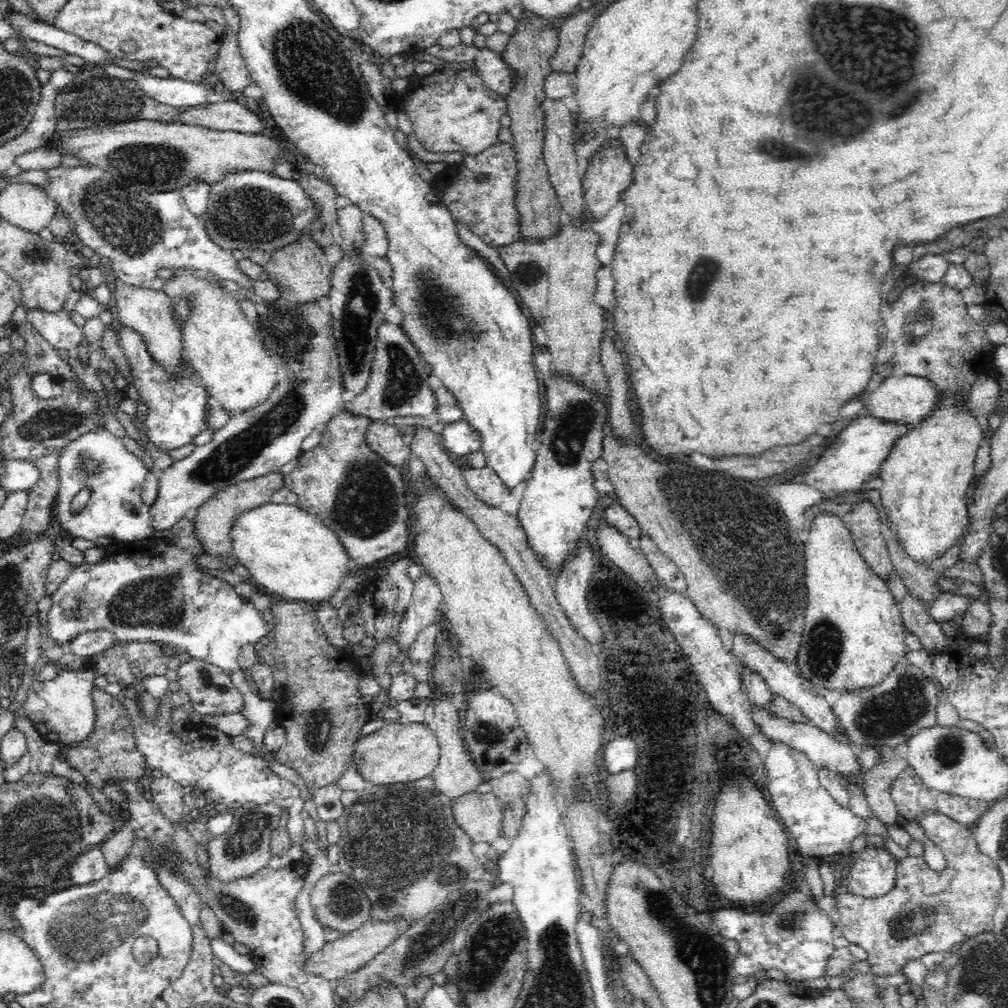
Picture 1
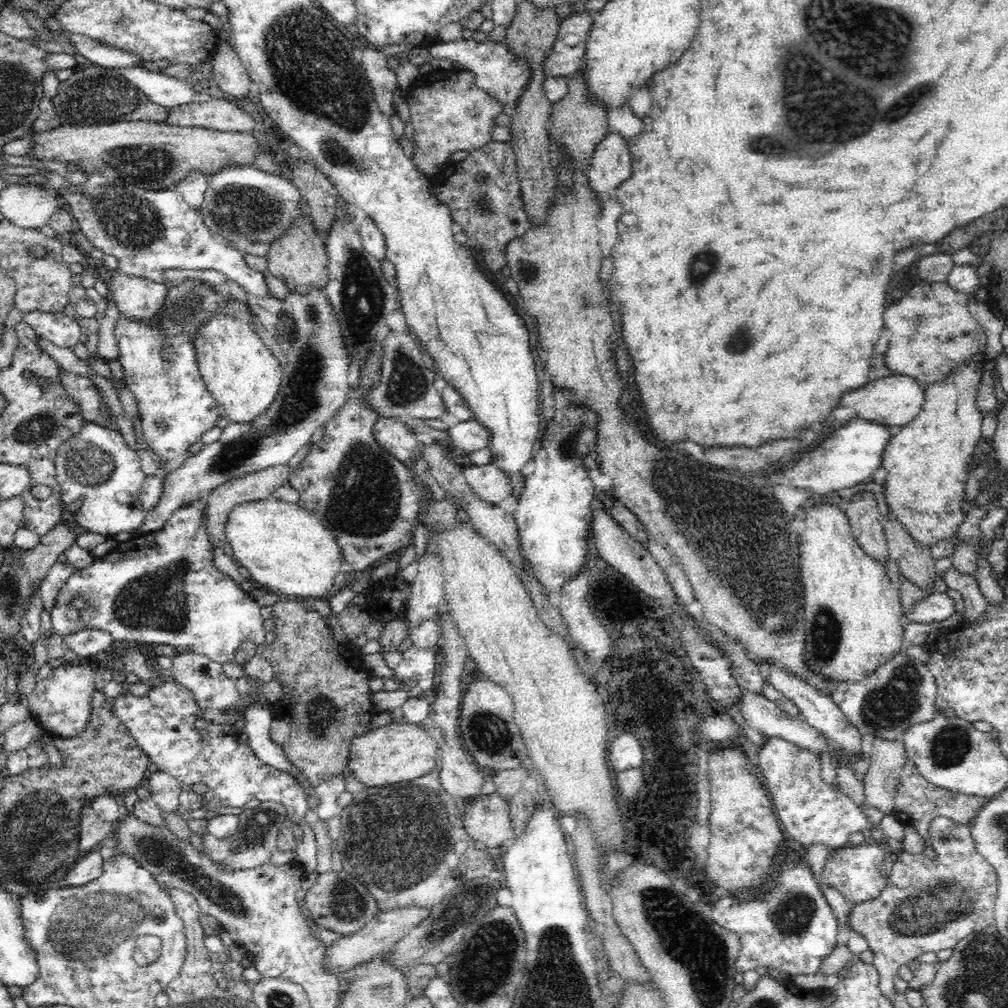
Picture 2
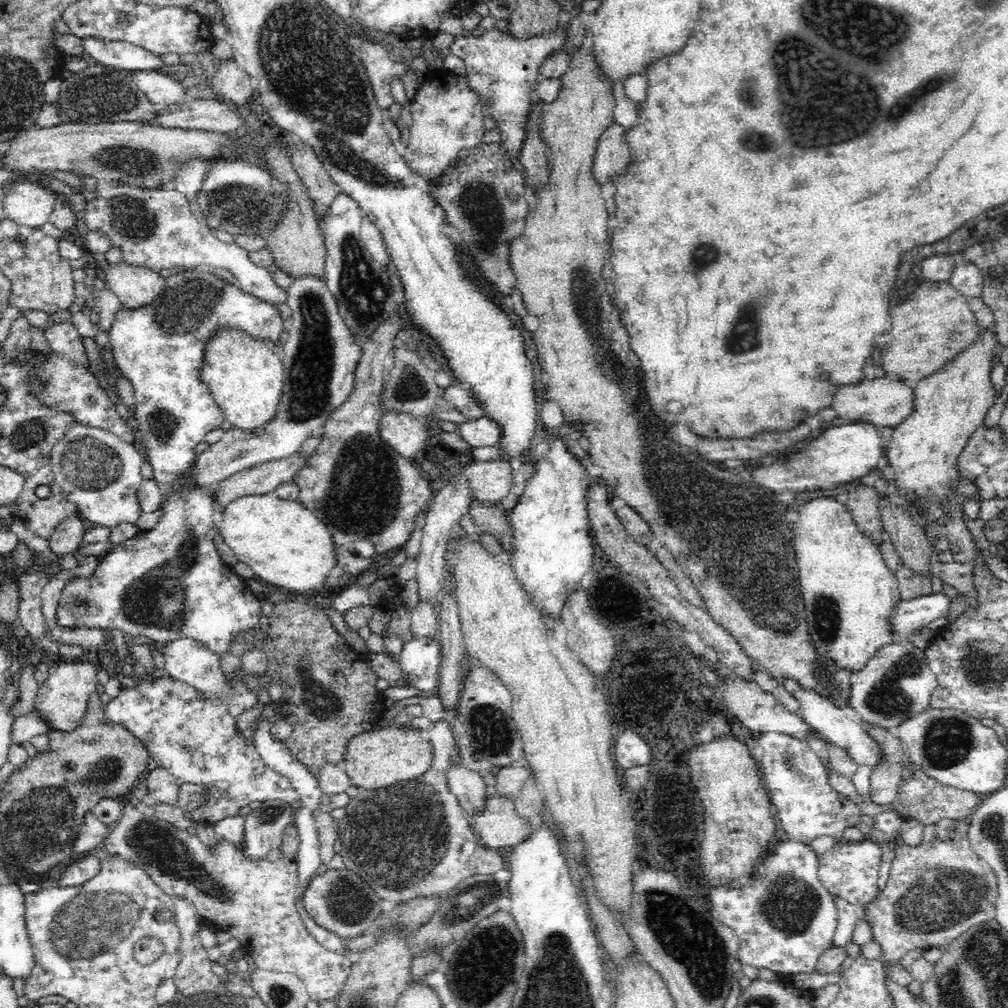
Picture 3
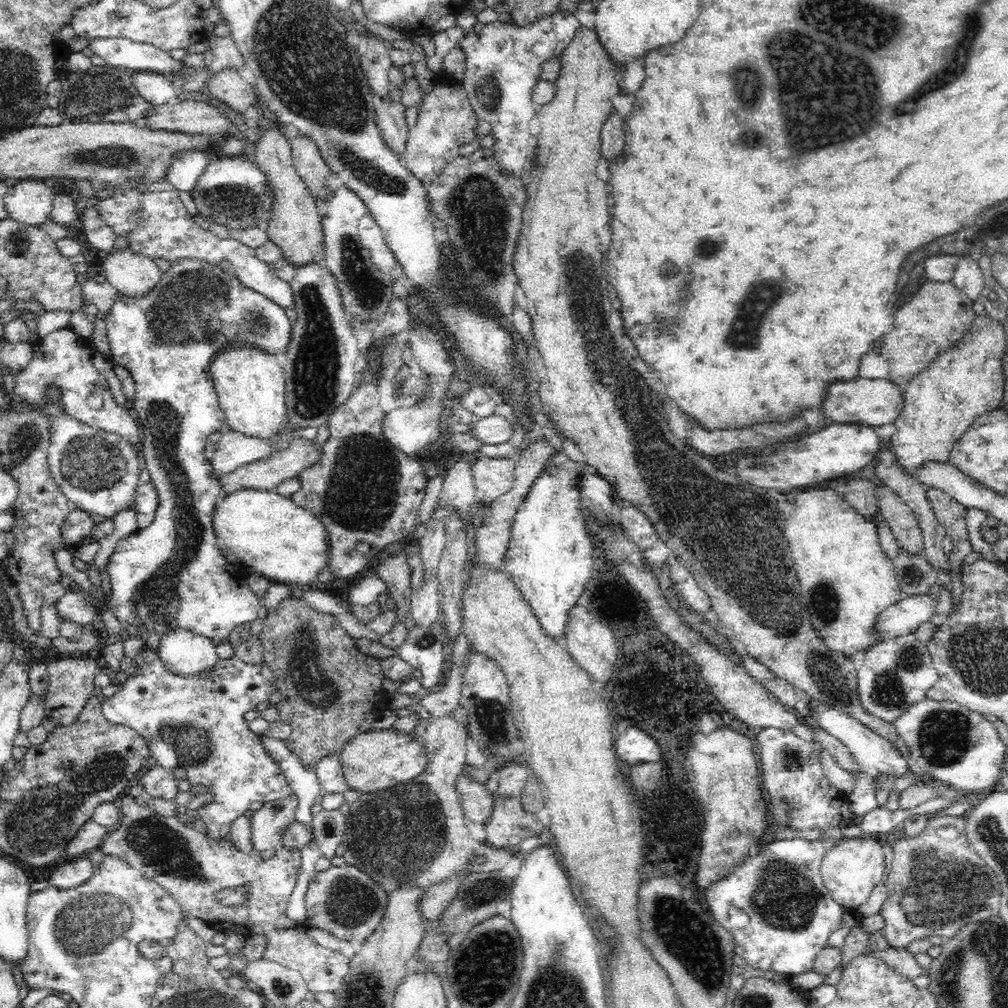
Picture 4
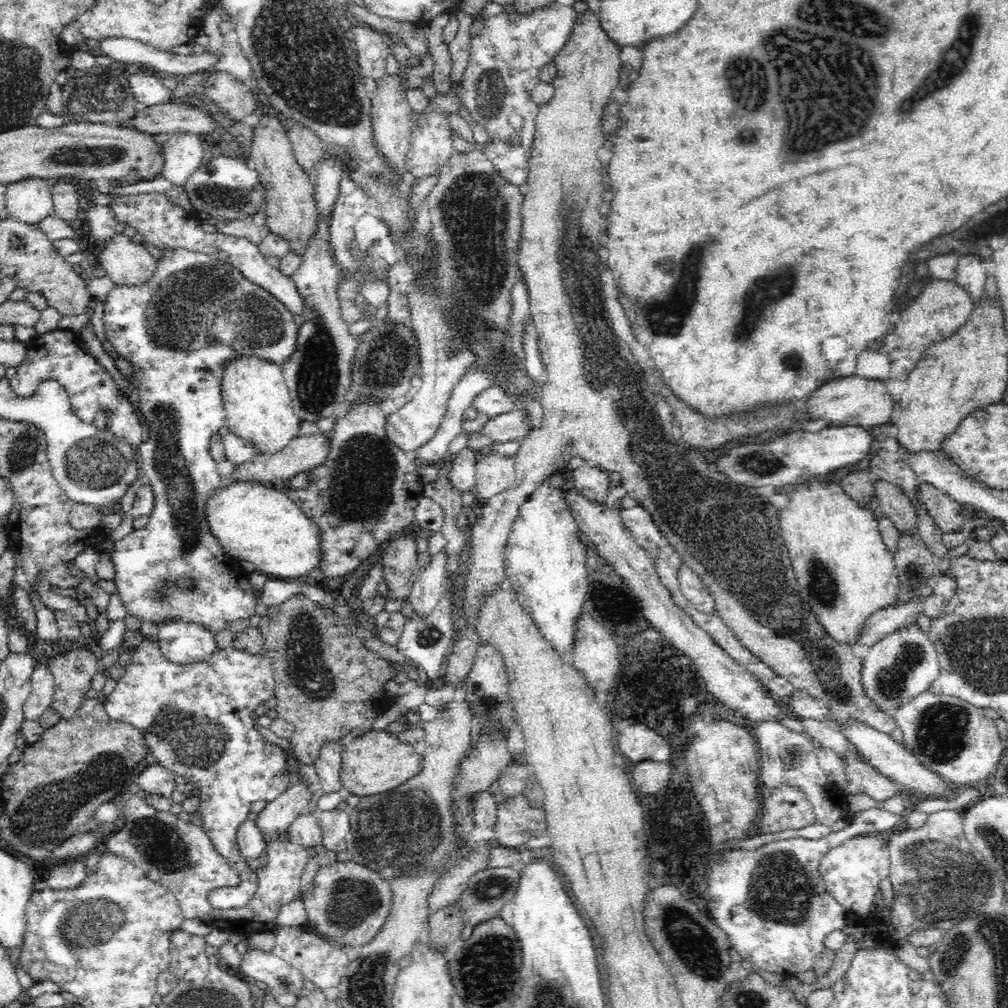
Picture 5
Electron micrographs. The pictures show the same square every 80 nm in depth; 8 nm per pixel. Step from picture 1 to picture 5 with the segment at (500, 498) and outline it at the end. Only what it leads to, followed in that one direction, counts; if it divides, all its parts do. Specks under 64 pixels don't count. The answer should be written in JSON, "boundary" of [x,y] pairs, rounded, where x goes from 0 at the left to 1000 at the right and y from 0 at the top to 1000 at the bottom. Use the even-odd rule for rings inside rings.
{"boundary":[[[494,448],[477,451],[473,460],[470,491],[480,498],[511,480],[511,453]]]}

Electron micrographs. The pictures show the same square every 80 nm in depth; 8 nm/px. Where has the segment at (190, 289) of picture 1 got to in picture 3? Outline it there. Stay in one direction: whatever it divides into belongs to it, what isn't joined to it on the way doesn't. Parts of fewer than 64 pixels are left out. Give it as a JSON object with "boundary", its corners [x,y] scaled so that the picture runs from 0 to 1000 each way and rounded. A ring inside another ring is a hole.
{"boundary":[[[237,327],[214,329],[204,339],[199,376],[210,386],[222,415],[241,429],[260,427],[272,417],[283,377],[281,358],[274,354],[270,345]]]}

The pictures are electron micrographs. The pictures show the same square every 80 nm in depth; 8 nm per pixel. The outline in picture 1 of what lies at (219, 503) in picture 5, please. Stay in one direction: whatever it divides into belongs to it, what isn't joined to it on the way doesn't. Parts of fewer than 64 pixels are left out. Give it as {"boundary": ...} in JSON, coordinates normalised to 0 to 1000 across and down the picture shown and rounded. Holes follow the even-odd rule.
{"boundary":[[[267,498],[250,506],[238,508],[228,524],[231,548],[236,560],[248,566],[248,577],[266,591],[276,589],[289,596],[304,596],[314,600],[335,586],[339,573],[346,570],[347,555],[335,532],[313,511],[298,503]]]}

